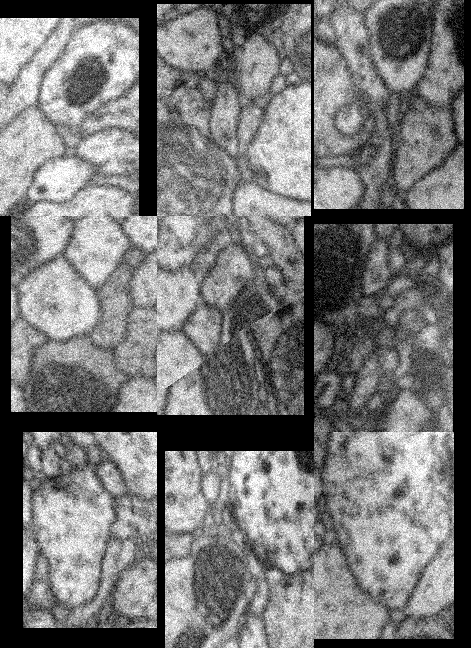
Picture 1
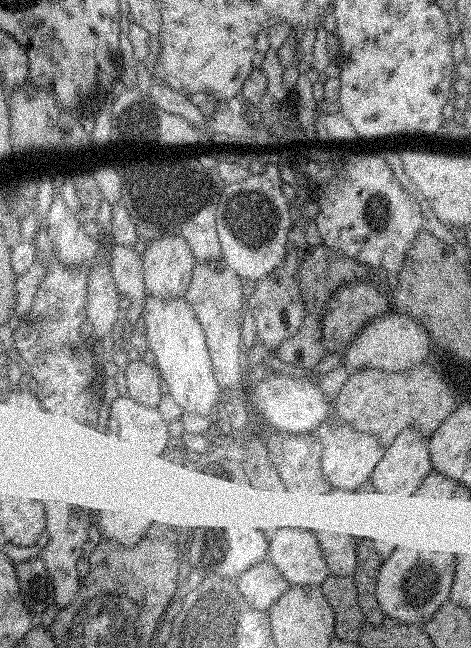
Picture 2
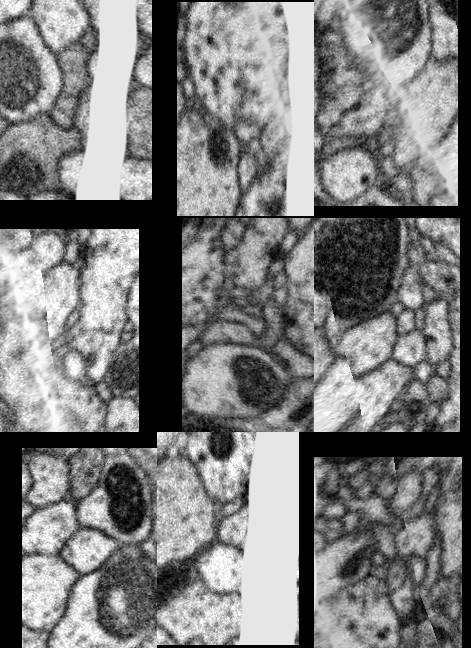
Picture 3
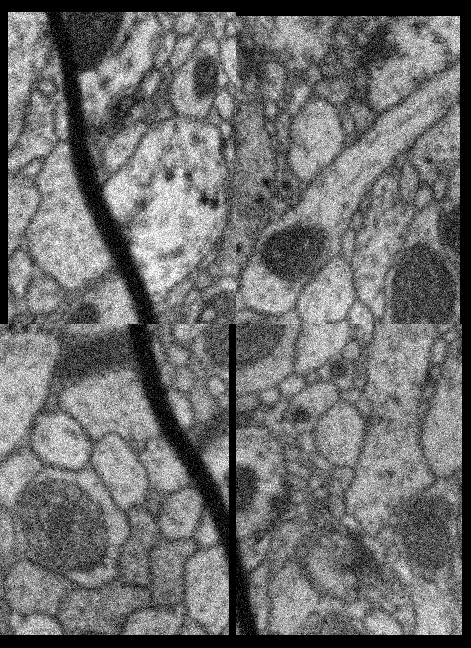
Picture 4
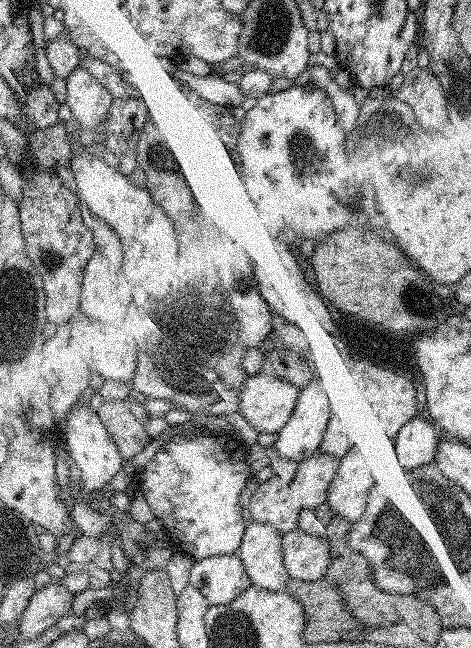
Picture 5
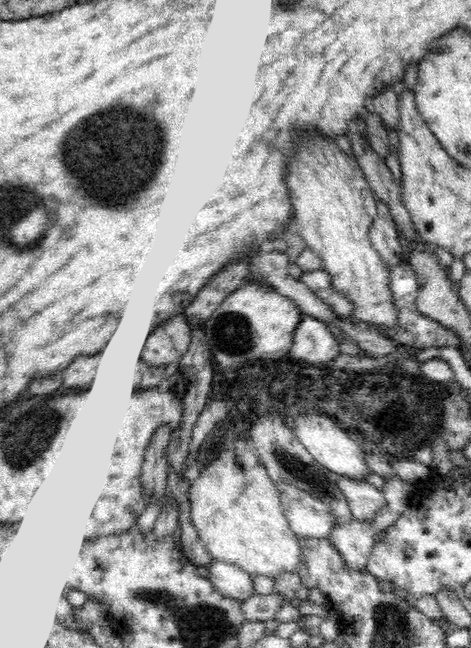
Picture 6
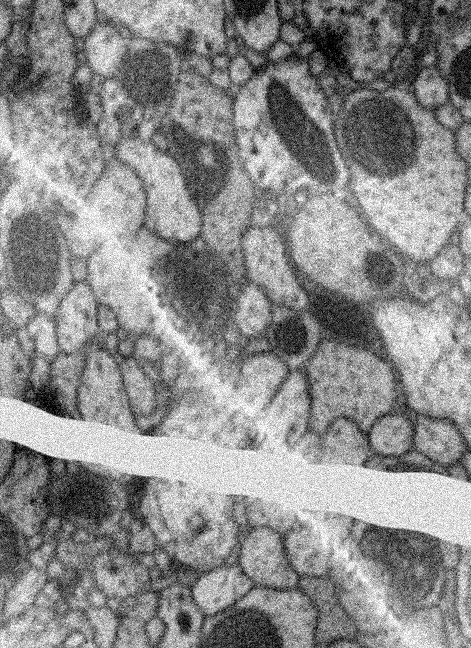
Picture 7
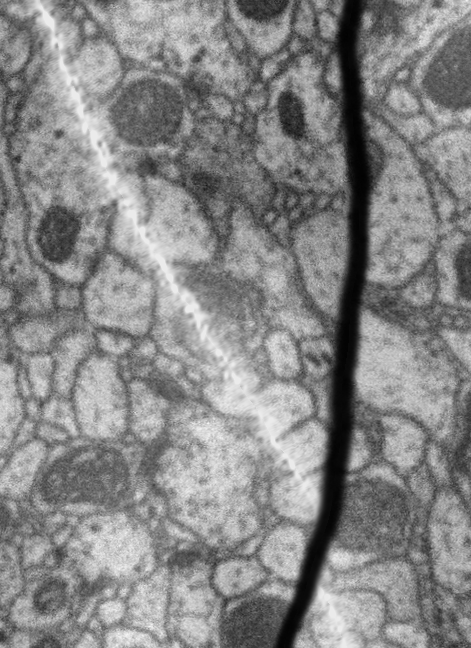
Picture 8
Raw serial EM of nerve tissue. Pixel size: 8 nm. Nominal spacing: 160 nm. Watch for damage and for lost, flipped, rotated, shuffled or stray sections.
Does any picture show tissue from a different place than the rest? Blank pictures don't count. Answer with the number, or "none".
6

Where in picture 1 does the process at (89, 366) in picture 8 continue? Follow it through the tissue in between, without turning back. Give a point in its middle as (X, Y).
(192, 42)

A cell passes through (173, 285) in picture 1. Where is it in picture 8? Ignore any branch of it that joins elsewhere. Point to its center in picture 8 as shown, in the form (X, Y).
(283, 551)

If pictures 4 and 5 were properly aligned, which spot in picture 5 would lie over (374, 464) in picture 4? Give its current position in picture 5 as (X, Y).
(68, 490)

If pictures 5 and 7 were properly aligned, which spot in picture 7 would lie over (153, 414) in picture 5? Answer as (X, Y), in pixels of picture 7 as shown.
(177, 383)

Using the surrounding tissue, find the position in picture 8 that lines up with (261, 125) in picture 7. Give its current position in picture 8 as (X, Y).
(280, 149)

